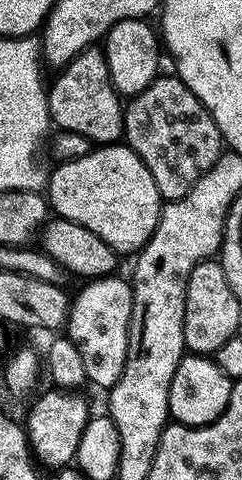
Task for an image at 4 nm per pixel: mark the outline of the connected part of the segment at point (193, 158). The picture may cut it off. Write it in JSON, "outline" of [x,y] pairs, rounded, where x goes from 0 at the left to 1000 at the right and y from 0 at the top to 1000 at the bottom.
{"outline":[[[661,154],[603,188],[541,202],[512,229],[508,290],[603,338],[603,354],[620,354],[678,421],[769,413],[934,315],[926,281],[868,229],[740,156],[707,156]]]}

